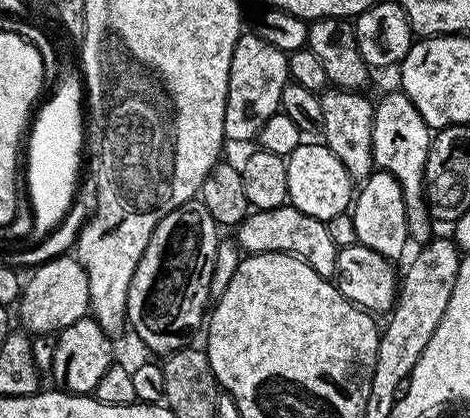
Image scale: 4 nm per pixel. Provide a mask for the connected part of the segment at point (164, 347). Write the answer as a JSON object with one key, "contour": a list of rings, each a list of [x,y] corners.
{"contour":[[[201,200],[180,204],[156,224],[156,232],[152,232],[152,240],[148,240],[148,248],[144,248],[140,264],[136,264],[126,301],[129,329],[138,333],[139,340],[152,353],[165,356],[183,349],[190,333],[203,325],[212,298],[210,285],[220,241],[218,233],[218,223]]]}

